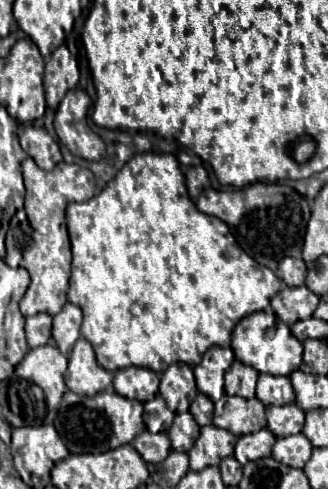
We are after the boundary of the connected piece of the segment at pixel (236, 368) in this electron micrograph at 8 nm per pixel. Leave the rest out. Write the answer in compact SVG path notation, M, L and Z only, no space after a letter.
M233 361L233 365L225 373L225 393L251 399L255 397L257 377L259 373L253 367L241 361Z

